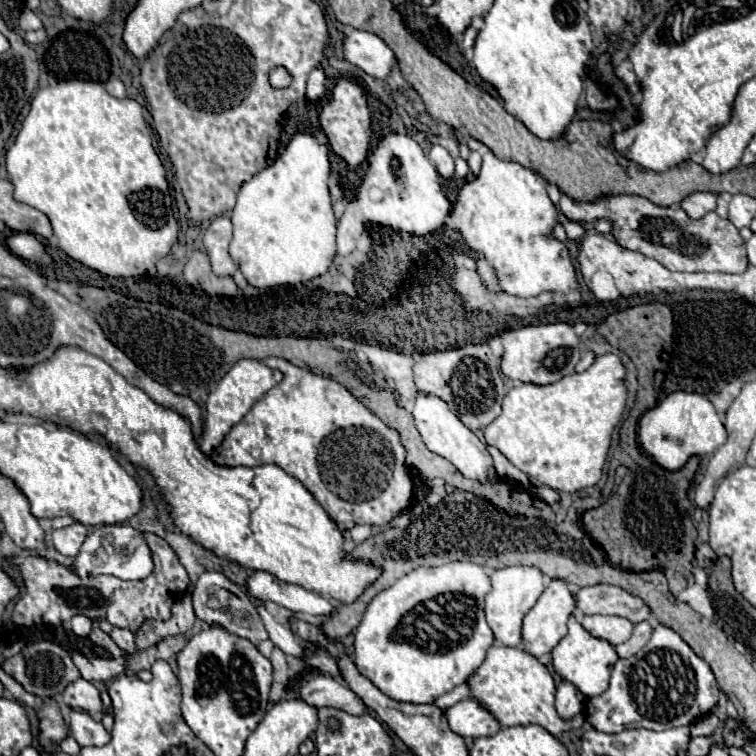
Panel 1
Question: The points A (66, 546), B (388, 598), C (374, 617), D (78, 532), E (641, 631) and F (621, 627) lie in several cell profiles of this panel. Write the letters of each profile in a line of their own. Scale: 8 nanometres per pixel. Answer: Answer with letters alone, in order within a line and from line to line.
A D
B C
E
F

